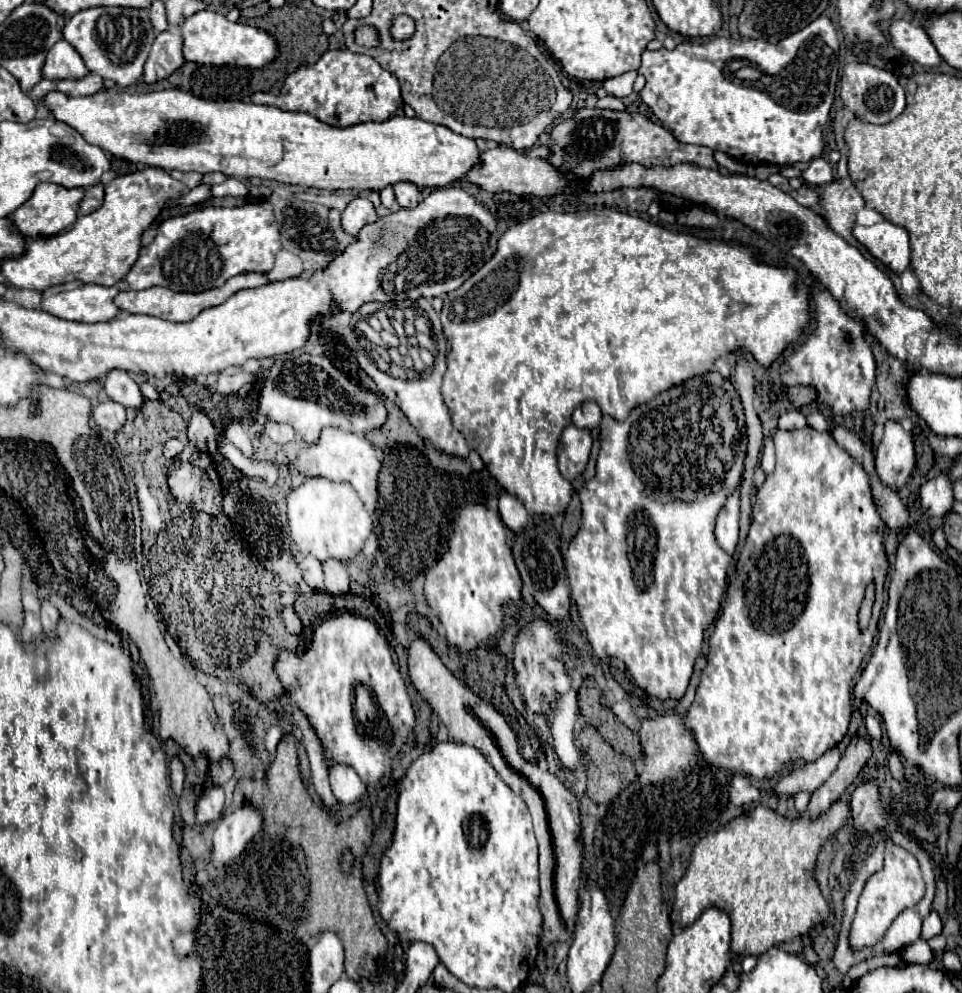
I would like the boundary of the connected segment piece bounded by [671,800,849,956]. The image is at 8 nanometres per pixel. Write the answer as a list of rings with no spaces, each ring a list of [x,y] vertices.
[[[837,800],[827,812],[823,812],[815,820],[811,818],[789,820],[777,814],[775,810],[771,810],[769,806],[759,804],[751,812],[727,822],[723,828],[707,834],[695,844],[687,872],[683,880],[677,884],[675,906],[671,914],[673,922],[679,922],[681,926],[689,926],[703,914],[705,908],[709,906],[721,908],[731,916],[731,926],[733,926],[731,950],[741,956],[745,954],[759,956],[767,952],[771,946],[803,936],[813,926],[829,918],[829,904],[821,896],[821,890],[811,870],[815,868],[821,842],[825,844],[825,840],[831,834],[835,834],[847,822],[847,818],[849,818],[849,802]]]

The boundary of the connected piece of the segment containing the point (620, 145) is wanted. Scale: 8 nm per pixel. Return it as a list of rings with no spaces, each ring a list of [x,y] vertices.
[[[583,108],[571,120],[557,124],[551,130],[551,136],[555,144],[551,146],[553,152],[549,160],[555,162],[555,166],[559,166],[559,170],[563,172],[573,170],[579,178],[587,178],[597,168],[617,166],[625,162],[639,162],[645,166],[653,164],[673,166],[679,162],[691,162],[711,170],[719,168],[717,162],[713,160],[713,150],[707,150],[705,146],[691,146],[679,142],[669,130],[665,130],[659,124],[653,124],[643,114]]]

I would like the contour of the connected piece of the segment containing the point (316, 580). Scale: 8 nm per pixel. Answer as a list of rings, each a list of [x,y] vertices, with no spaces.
[[[300,555],[299,566],[301,570],[303,570],[305,582],[307,582],[313,590],[319,590],[319,586],[323,586],[323,570],[321,570],[319,560]]]

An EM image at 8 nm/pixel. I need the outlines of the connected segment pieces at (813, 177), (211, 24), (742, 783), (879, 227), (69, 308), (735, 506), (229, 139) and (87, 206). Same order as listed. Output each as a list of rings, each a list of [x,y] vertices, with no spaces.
[[[817,158],[817,160],[813,160],[813,162],[809,164],[809,168],[801,174],[801,178],[803,178],[807,184],[811,184],[811,186],[823,186],[823,184],[827,184],[827,182],[833,180],[833,176],[831,176],[831,166],[829,166],[827,160]]]
[[[195,12],[193,16],[185,18],[181,24],[181,36],[183,36],[183,56],[185,60],[197,62],[197,64],[211,64],[211,66],[245,66],[245,68],[261,68],[275,60],[277,56],[277,44],[275,40],[253,26],[229,22],[223,14],[217,12]]]
[[[733,776],[729,786],[729,802],[733,806],[743,806],[761,798],[761,792],[751,784],[747,776]]]
[[[883,220],[871,228],[855,226],[853,234],[877,260],[881,260],[895,274],[901,274],[905,268],[909,268],[909,236],[905,228]]]
[[[75,280],[47,288],[41,296],[41,308],[65,320],[107,322],[119,312],[119,308],[113,304],[117,292],[117,286],[105,288]]]
[[[735,490],[727,498],[723,510],[719,512],[715,536],[717,536],[719,546],[727,550],[727,554],[733,554],[737,546],[737,536],[739,536],[739,490]]]
[[[121,88],[101,90],[93,96],[69,96],[53,90],[43,98],[49,114],[75,128],[87,142],[99,146],[115,158],[161,170],[181,172],[221,172],[233,178],[261,178],[283,184],[313,186],[321,190],[381,190],[389,184],[411,182],[419,188],[445,188],[461,180],[479,164],[475,140],[465,138],[447,126],[425,122],[421,118],[393,116],[385,122],[365,122],[351,128],[333,128],[303,112],[285,112],[273,106],[259,106],[241,100],[203,100],[179,88],[157,90],[147,94],[127,92]]]
[[[103,184],[91,186],[91,188],[85,190],[85,196],[83,196],[81,204],[79,204],[77,214],[79,214],[79,216],[85,216],[85,214],[97,210],[97,208],[101,206],[101,202],[103,202]]]

